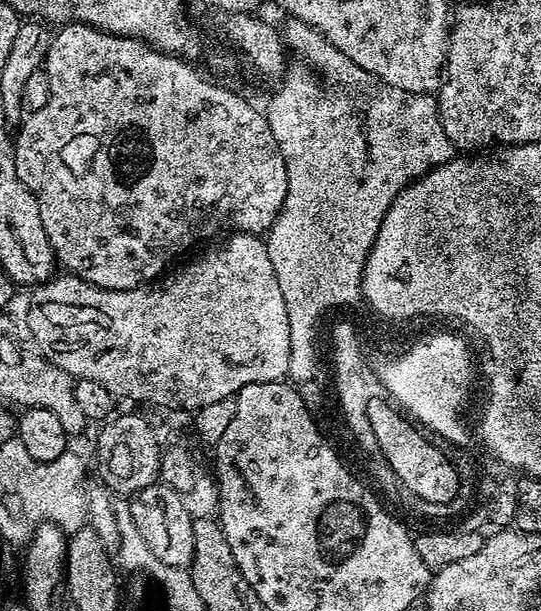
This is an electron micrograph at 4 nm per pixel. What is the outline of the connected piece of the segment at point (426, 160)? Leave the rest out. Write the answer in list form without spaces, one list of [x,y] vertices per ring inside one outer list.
[[[298,19],[286,21],[282,35],[287,47],[322,72],[324,81],[331,82],[350,94],[351,98],[341,105],[324,108],[318,100],[311,102],[314,98],[312,93],[300,90],[290,80],[275,92],[270,100],[272,106],[264,110],[268,126],[284,157],[285,174],[288,176],[288,192],[282,212],[265,235],[264,245],[268,260],[272,260],[272,272],[276,272],[276,284],[280,284],[280,292],[284,292],[284,304],[288,308],[288,364],[296,381],[310,378],[314,362],[320,356],[320,350],[314,347],[318,321],[329,310],[337,306],[350,306],[362,298],[362,273],[370,249],[398,193],[411,182],[424,177],[435,166],[450,161],[455,157],[456,147],[452,140],[448,140],[442,121],[438,119],[438,100],[434,94],[413,94],[389,86],[386,82],[377,82],[368,72],[352,64],[348,56],[335,50],[317,30],[310,29]]]

